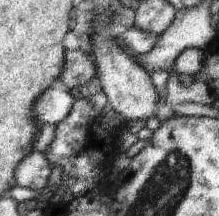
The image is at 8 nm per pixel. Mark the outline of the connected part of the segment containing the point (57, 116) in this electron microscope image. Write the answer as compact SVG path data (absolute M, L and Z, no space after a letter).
M48 88L33 103L33 112L42 125L58 125L69 113L74 97L69 91Z

